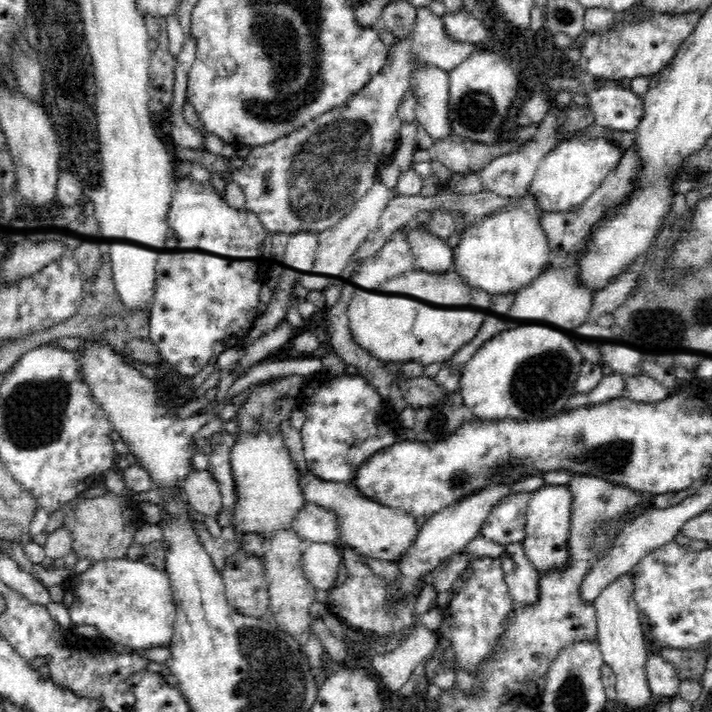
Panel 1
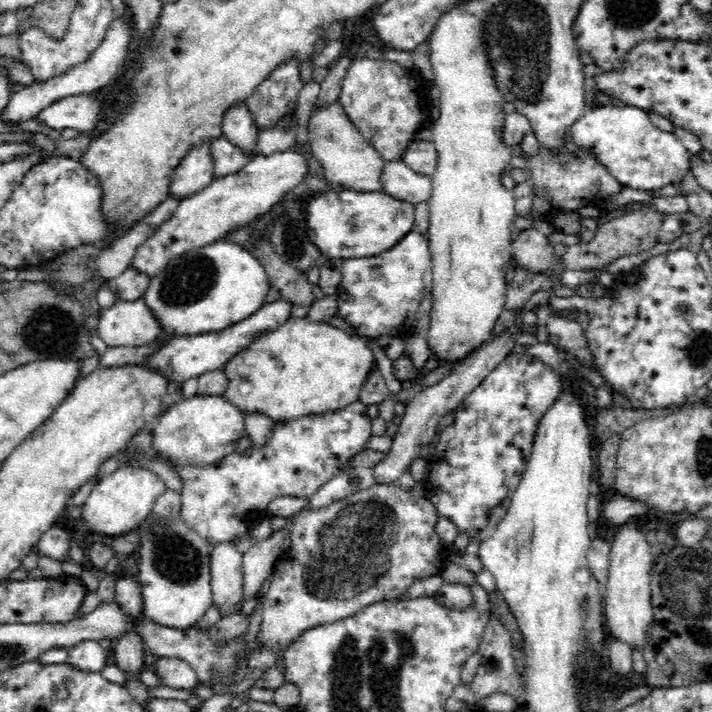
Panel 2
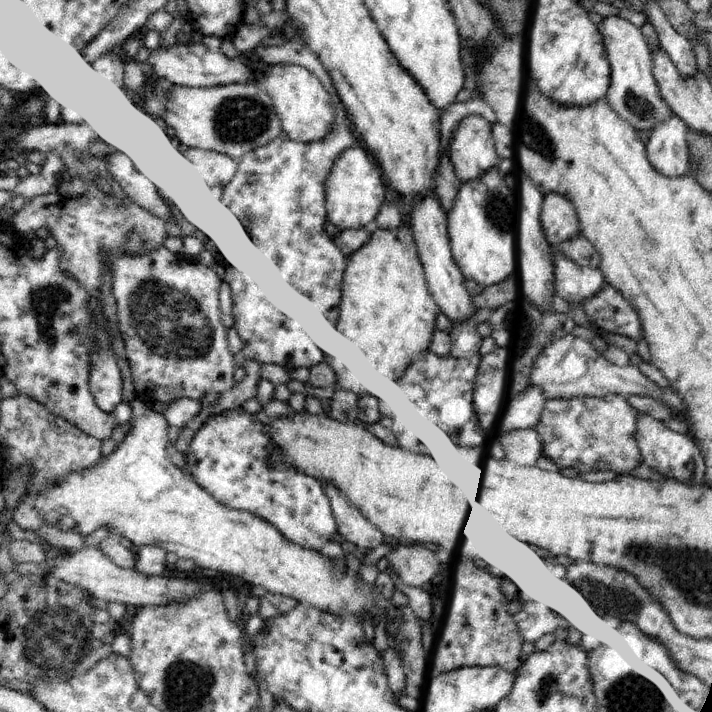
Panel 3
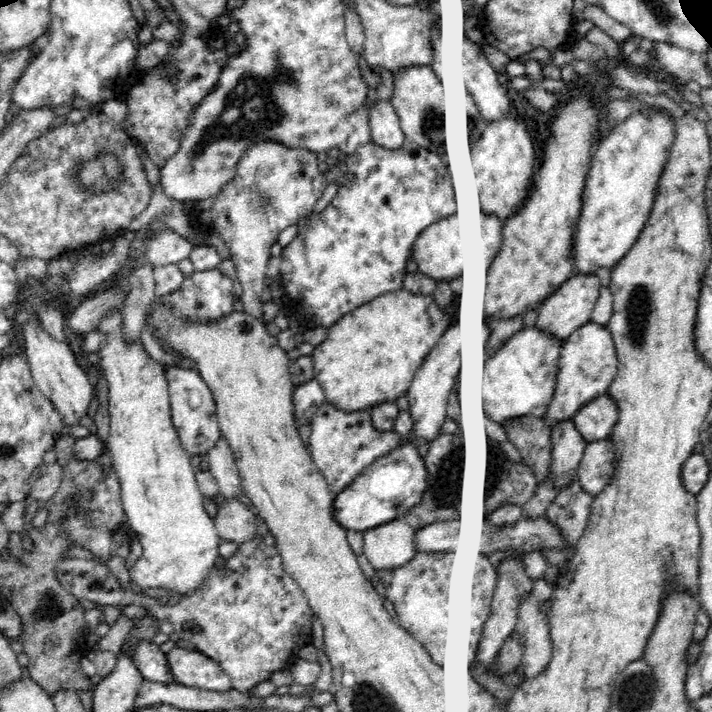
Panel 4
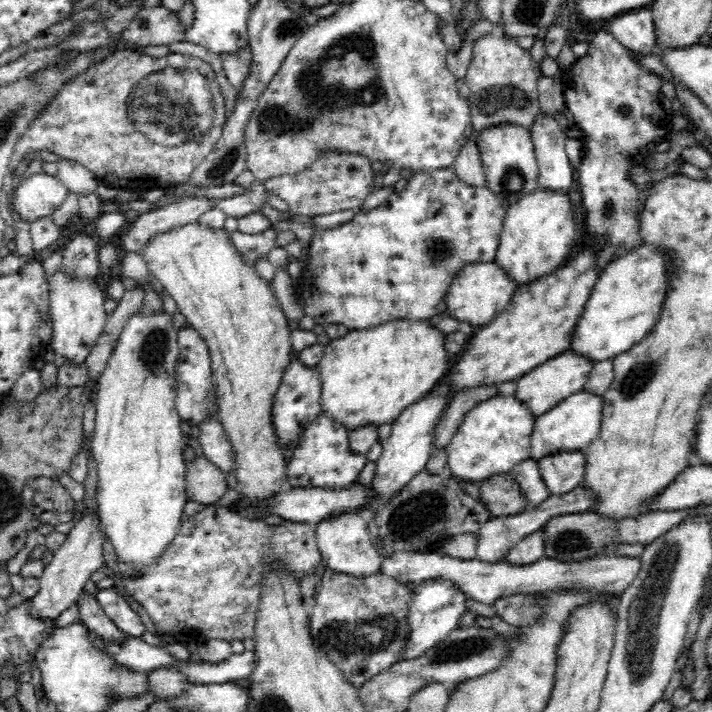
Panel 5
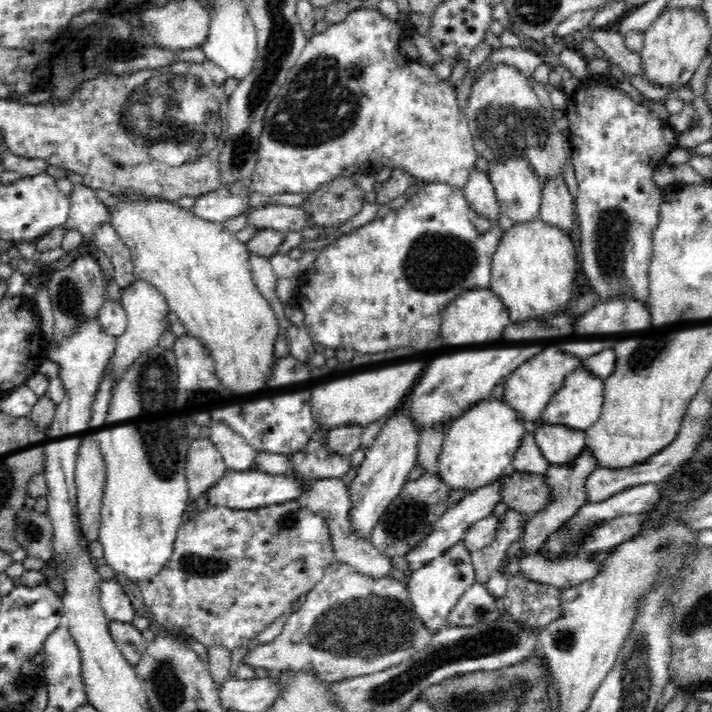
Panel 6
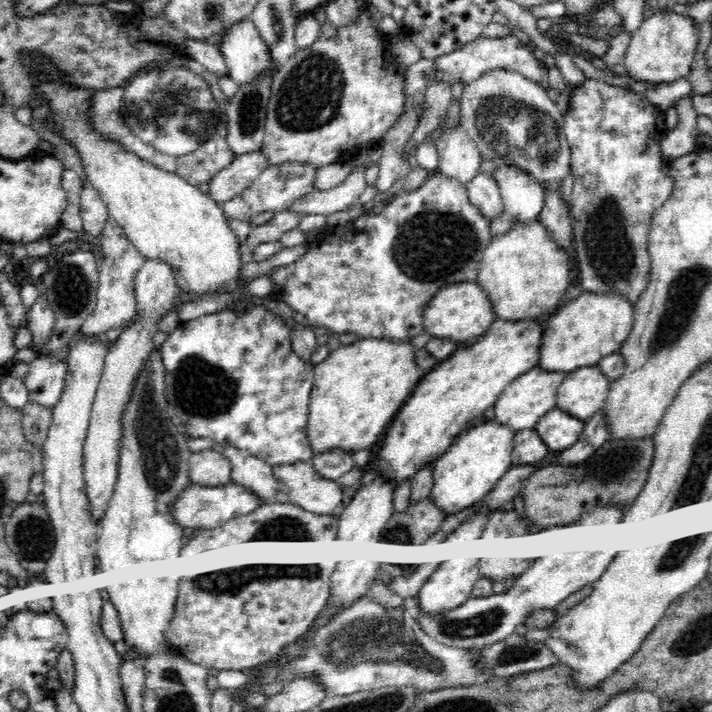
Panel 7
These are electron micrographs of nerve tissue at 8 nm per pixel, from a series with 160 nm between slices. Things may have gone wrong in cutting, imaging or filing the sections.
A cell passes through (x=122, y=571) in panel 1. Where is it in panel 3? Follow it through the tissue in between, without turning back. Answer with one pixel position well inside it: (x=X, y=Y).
(x=453, y=696)

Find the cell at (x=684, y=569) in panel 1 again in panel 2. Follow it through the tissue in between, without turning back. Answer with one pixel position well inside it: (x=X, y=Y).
(x=45, y=56)

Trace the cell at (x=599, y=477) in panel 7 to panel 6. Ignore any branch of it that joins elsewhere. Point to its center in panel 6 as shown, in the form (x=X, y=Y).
(x=528, y=493)

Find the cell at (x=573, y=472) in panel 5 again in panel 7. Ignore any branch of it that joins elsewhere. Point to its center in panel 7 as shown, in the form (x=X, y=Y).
(x=558, y=431)

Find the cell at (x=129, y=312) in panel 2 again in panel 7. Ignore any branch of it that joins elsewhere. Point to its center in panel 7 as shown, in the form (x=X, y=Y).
(x=526, y=401)

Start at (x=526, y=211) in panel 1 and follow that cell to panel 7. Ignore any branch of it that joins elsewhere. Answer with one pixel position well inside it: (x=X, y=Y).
(x=461, y=312)

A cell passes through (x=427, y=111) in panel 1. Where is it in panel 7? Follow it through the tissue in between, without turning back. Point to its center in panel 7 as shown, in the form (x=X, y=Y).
(x=484, y=192)

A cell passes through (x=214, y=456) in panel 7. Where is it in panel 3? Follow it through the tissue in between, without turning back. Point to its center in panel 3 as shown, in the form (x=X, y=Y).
(x=418, y=564)

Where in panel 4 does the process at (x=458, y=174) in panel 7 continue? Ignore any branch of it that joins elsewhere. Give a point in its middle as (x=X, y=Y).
(x=297, y=79)

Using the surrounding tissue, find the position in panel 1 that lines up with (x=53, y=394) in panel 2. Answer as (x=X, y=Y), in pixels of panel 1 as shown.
(x=646, y=276)

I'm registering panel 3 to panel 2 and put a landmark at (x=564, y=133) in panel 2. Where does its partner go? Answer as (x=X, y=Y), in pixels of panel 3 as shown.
(x=499, y=621)

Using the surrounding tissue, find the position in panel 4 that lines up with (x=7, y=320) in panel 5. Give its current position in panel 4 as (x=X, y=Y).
(x=3, y=425)

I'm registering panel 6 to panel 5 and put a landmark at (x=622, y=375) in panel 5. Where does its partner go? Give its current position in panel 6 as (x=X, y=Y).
(x=619, y=359)

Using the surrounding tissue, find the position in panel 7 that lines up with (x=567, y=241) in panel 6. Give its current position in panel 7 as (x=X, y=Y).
(x=563, y=219)

